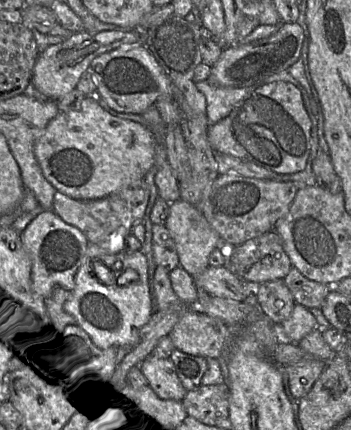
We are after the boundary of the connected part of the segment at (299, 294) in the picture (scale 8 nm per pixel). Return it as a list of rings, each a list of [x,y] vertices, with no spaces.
[[[293,266],[283,281],[289,288],[295,304],[301,304],[307,309],[320,309],[331,290],[331,287],[326,284],[306,278]]]

